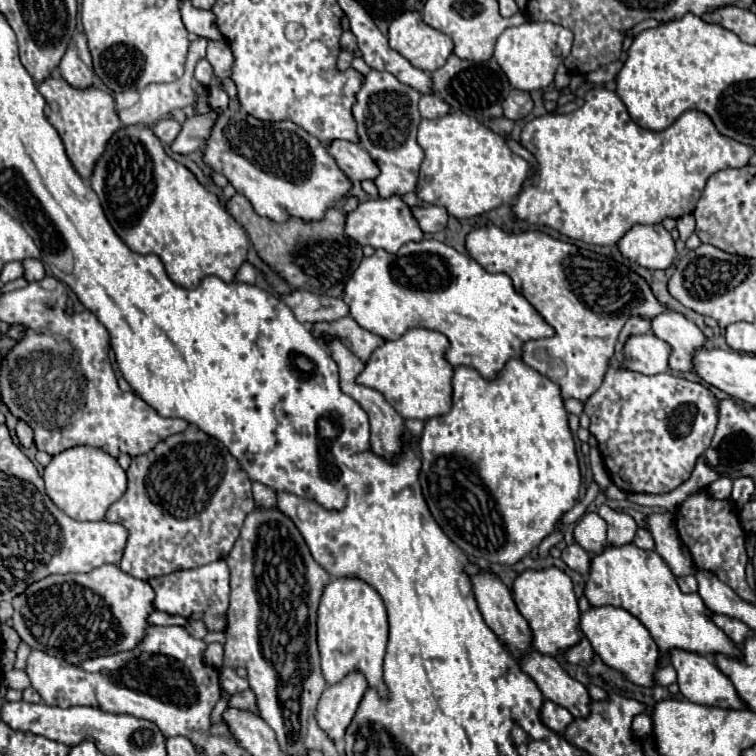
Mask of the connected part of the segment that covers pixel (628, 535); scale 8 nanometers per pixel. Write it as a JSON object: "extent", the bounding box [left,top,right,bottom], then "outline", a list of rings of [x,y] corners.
{"extent":[597,505,637,545],"outline":[[[601,505],[601,509],[597,511],[605,523],[607,523],[607,541],[609,545],[625,545],[631,543],[637,531],[637,523],[631,515],[627,513],[619,513],[607,505]]]}

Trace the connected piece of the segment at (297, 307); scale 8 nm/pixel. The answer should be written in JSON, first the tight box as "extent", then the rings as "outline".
{"extent":[281,289,349,325],"outline":[[[295,289],[291,293],[281,295],[281,299],[287,303],[287,307],[291,307],[293,315],[305,325],[317,321],[335,321],[349,315],[349,307],[339,297],[327,297],[305,289]]]}

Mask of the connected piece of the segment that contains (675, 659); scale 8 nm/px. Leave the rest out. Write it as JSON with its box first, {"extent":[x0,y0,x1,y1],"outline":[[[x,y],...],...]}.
{"extent":[669,649,743,709],"outline":[[[671,649],[669,651],[669,659],[677,671],[677,683],[681,693],[693,701],[693,703],[701,703],[701,705],[715,705],[715,707],[725,707],[725,709],[741,709],[743,701],[739,699],[733,683],[729,681],[729,677],[725,673],[719,671],[719,667],[705,655],[699,653],[691,653],[691,651],[683,651],[683,649]]]}

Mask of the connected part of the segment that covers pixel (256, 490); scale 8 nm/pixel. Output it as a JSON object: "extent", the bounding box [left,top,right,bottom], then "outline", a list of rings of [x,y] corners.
{"extent":[253,483,277,509],"outline":[[[253,483],[253,497],[255,497],[255,505],[259,509],[275,509],[277,507],[275,491],[271,491],[269,487],[265,487],[261,483]]]}

